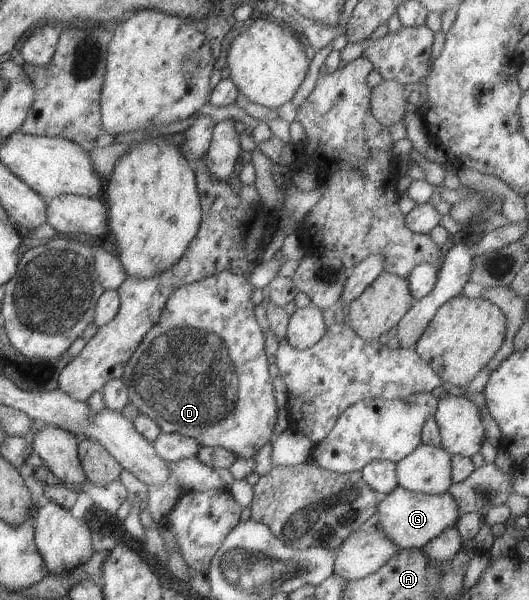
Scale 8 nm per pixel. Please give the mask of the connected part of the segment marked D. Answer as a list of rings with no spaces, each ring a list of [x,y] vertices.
[[[222,271],[215,275],[203,278],[192,284],[178,287],[165,304],[160,318],[156,324],[143,336],[141,343],[132,353],[125,366],[121,379],[128,389],[129,401],[139,410],[140,414],[151,418],[163,433],[176,433],[193,438],[200,447],[222,447],[233,452],[238,459],[255,457],[261,448],[270,442],[270,435],[278,409],[275,405],[272,390],[273,369],[267,364],[267,355],[264,352],[264,334],[257,324],[254,314],[254,304],[251,301],[253,289],[247,281],[247,277],[233,275]]]

